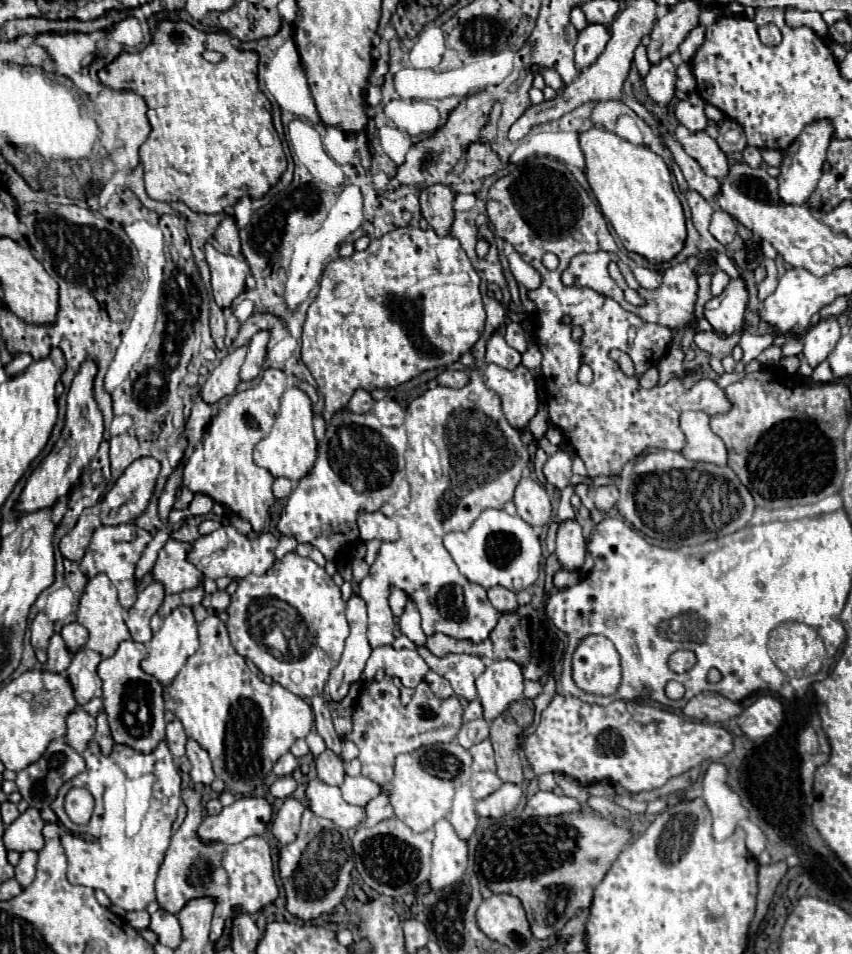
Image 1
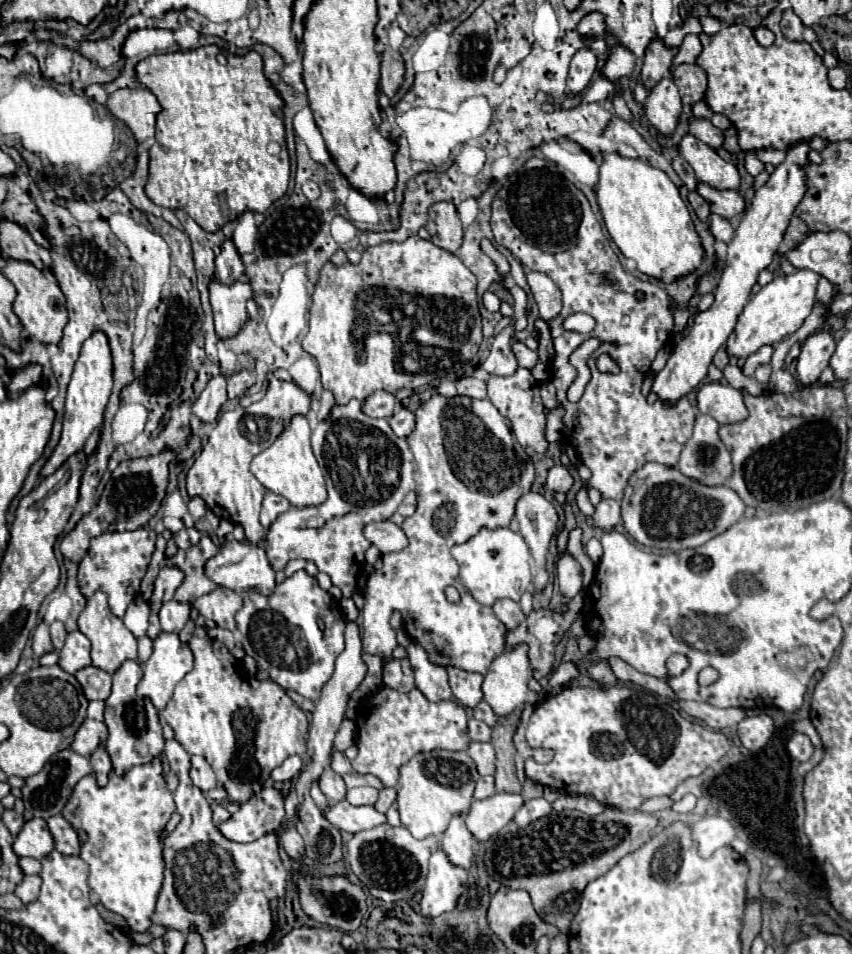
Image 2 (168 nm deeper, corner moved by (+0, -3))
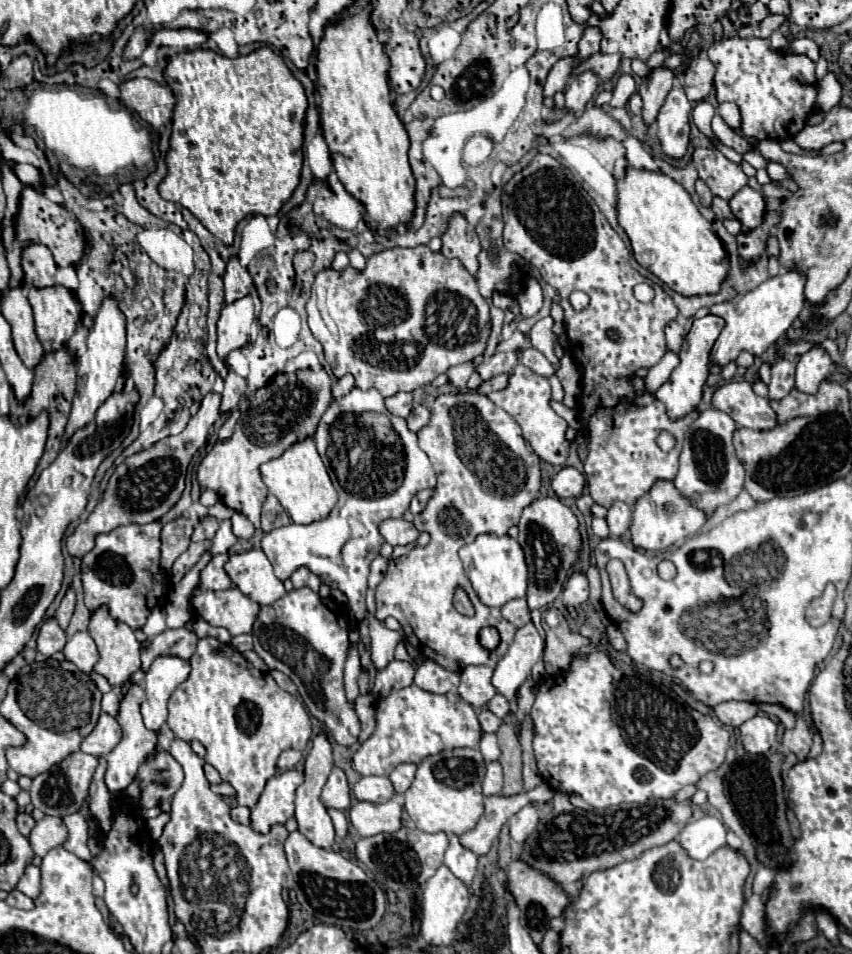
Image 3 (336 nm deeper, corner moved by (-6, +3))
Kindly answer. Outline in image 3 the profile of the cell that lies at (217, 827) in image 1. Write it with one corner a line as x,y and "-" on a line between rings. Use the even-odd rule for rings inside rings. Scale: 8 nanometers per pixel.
286,770
274,774
266,788
250,810
250,828
258,834
266,834
274,824
284,824
294,816
294,794
302,784
302,772

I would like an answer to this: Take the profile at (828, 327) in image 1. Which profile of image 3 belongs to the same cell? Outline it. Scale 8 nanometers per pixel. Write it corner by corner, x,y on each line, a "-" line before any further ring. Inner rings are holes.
814,346
806,354
802,354
796,364
796,388
806,394
814,394
818,390
818,384
826,376
830,376
832,370
834,368
828,352
822,346

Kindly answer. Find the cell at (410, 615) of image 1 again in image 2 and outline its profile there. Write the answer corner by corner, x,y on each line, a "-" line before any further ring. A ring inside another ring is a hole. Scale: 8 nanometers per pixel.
410,642
406,650
408,650
408,660
412,664
412,670
414,670
416,688
430,702
440,702
440,700
452,698
452,690
450,690
450,684
448,684
446,668
432,664
428,660
426,652
422,650
422,646
418,646
416,642

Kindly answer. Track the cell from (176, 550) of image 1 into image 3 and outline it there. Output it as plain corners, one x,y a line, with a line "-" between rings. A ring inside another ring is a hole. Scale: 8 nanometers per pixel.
216,554
200,572
200,582
196,590
226,590
232,586
228,574
224,572
224,562
228,554

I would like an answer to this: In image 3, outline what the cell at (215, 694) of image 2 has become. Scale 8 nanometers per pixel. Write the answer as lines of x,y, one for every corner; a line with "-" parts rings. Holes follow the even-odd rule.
200,638
198,648
190,658
192,672
186,682
182,682
168,702
168,726
176,738
186,742
198,740
206,748
204,760
212,764
224,782
232,784
236,790
236,800
240,806
252,808
268,778
276,772
276,760
284,750
304,750
312,736
312,722
302,706
302,702
284,692
270,674
256,670
238,650
230,644
222,644
216,638

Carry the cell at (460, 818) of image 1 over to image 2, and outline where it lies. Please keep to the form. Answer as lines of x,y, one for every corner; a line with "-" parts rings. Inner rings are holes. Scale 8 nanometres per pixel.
454,816
450,826
440,838
440,848
448,856
448,862
470,870
472,866
472,834
466,830
464,818

